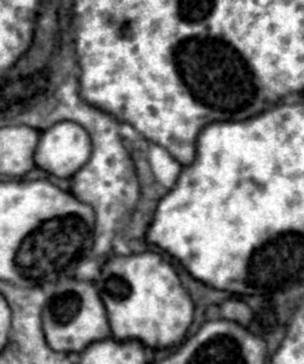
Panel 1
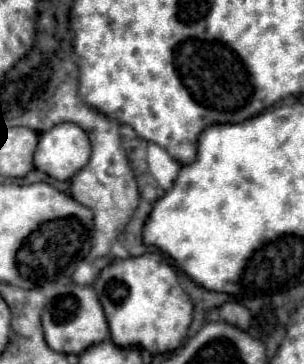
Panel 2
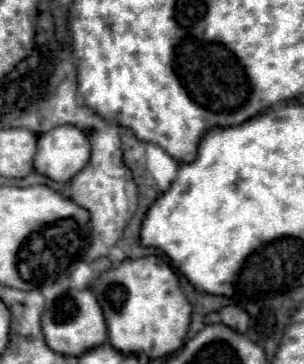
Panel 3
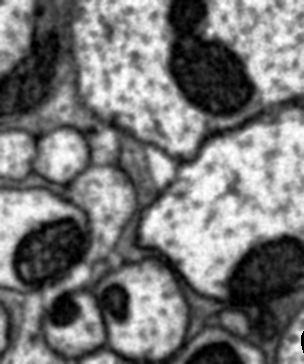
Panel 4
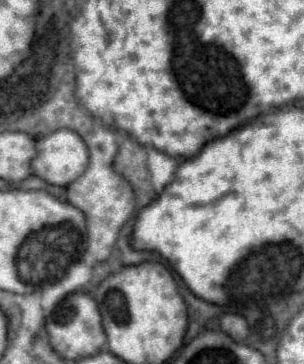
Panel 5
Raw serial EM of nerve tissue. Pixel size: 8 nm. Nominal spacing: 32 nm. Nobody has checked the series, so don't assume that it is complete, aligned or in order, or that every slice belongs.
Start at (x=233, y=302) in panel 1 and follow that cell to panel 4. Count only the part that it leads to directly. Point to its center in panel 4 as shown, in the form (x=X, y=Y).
(x=236, y=322)

